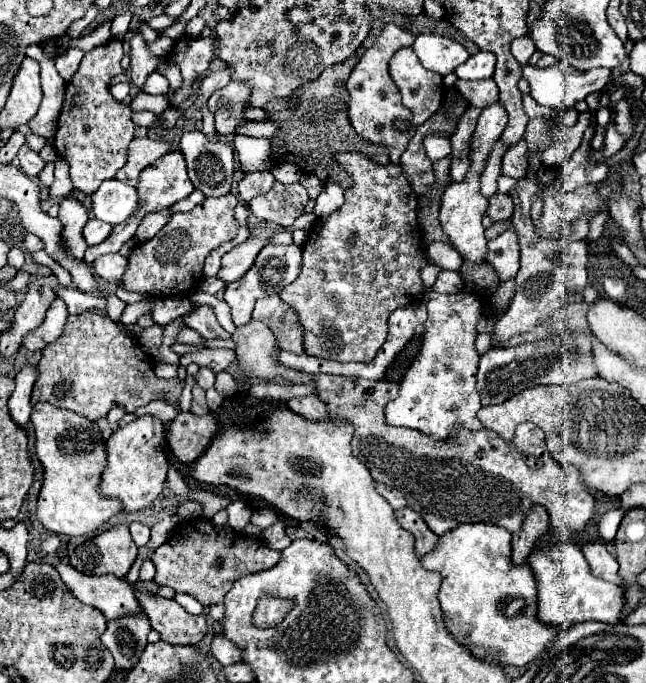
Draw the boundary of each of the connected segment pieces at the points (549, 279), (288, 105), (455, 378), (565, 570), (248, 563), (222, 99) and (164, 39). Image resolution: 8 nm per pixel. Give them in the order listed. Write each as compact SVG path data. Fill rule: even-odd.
M533 175L521 179L519 187L511 193L515 203L513 229L519 237L521 247L521 269L515 277L515 295L511 299L511 305L495 323L493 339L497 339L497 343L499 341L507 343L511 337L529 333L537 325L547 321L547 317L553 315L555 311L567 307L569 303L583 301L583 291L587 285L587 245L583 241L567 243L535 235L529 215L535 193L537 193L537 179Z
M357 51L349 59L345 59L339 65L329 67L321 73L319 79L305 83L297 89L297 93L289 95L287 99L277 99L265 107L267 117L279 125L277 137L273 137L273 153L271 153L271 165L279 163L295 163L301 173L313 173L323 183L339 183L345 189L353 185L353 179L349 173L343 171L343 167L335 161L335 153L339 151L361 151L367 159L385 165L389 163L389 153L381 147L375 147L367 139L361 139L353 127L349 125L349 91L347 91L347 79L353 71L353 67L361 61L365 53Z
M469 291L425 297L429 317L425 321L423 347L399 383L399 395L385 407L385 421L389 425L411 427L427 433L433 439L447 439L453 435L455 425L467 429L481 429L475 417L481 407L481 397L475 389L479 353L475 349L477 321L483 313L483 301Z
M559 543L549 551L533 553L527 563L535 571L537 619L541 619L543 625L565 629L577 621L601 621L611 625L623 623L621 615L625 609L625 589L593 577L581 547L573 543Z
M193 519L185 521L181 527L175 527L171 539L155 549L151 557L157 567L157 585L169 585L177 593L189 593L199 603L203 603L203 607L219 603L225 595L225 585L231 585L237 577L269 569L279 559L281 551L267 547L263 541L246 541L239 532L227 534L223 527L215 527L207 519ZM217 559L223 559L223 565L215 563Z
M231 81L227 87L217 89L207 107L213 111L217 119L217 133L219 135L235 135L239 125L243 123L243 109L247 109L247 99L251 93L249 81Z
M159 35L155 43L147 43L147 45L149 45L149 51L157 53L159 57L163 57L165 51L169 51L169 43L173 43L171 37L167 37L167 35Z

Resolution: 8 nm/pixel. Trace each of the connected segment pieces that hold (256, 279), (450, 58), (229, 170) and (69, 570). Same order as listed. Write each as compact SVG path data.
M291 243L291 245L265 245L261 249L261 253L257 255L255 265L247 271L247 275L243 275L239 281L225 287L225 301L231 307L233 323L245 325L251 319L253 305L259 297L265 297L269 293L271 295L279 293L287 283L295 281L299 273L301 273L301 247L297 247L295 243Z
M419 35L413 43L413 49L421 59L423 67L443 77L453 73L457 65L469 59L469 53L465 51L463 45L441 35Z
M189 131L181 137L179 147L187 161L189 179L193 181L195 189L201 189L205 193L205 197L219 197L221 193L225 195L231 189L233 171L235 171L235 153L229 143L225 143L219 137L211 141L211 139L207 139L207 135L203 131Z
M53 563L53 567L77 599L97 607L107 619L139 611L133 587L125 579L117 579L113 575L85 575L67 563Z

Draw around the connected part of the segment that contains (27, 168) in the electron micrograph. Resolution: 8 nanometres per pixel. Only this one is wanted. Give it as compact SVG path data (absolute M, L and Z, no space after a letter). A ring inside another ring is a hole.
M23 145L17 153L17 159L19 159L19 167L29 175L29 177L37 177L41 173L41 169L45 167L45 161L35 153L31 151L27 145Z

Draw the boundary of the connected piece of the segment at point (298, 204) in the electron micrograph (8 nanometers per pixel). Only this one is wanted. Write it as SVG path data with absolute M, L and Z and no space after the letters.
M275 181L273 189L267 191L265 195L251 199L249 207L257 219L291 227L293 221L303 213L307 201L309 201L309 193L301 183L283 185Z

